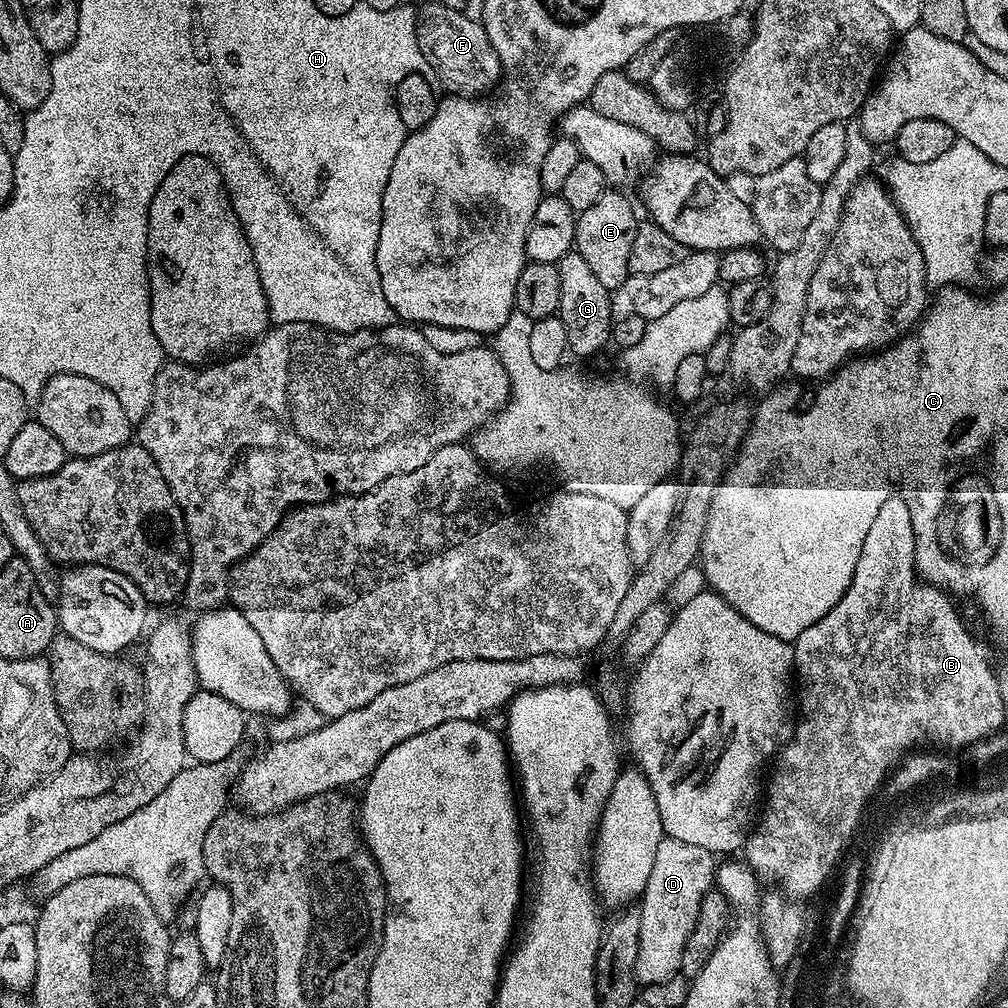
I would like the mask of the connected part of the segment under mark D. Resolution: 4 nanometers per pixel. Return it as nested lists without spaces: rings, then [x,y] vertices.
[[[665,835],[664,840],[658,842],[650,882],[646,882],[639,905],[642,934],[638,934],[636,979],[641,985],[666,982],[680,972],[682,950],[698,922],[704,895],[714,888],[714,877],[718,872],[716,860],[710,850],[702,850],[702,846],[690,842],[678,842],[673,836]]]

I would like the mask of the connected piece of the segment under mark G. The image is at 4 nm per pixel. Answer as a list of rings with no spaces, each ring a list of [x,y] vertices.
[[[570,251],[560,259],[556,265],[558,282],[562,286],[559,318],[565,324],[568,352],[573,356],[592,356],[604,347],[609,347],[612,338],[611,310],[612,292],[602,282],[598,282],[596,275],[590,271],[590,265],[582,254]]]

